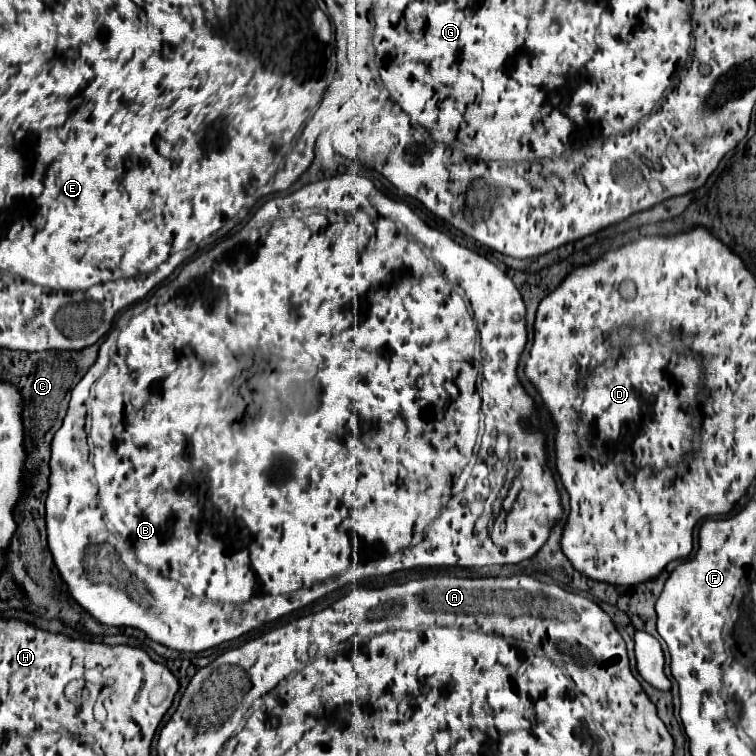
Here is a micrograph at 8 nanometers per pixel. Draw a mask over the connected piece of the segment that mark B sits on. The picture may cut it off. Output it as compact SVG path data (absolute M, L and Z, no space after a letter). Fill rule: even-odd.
M343 173L343 175L335 175L331 179L323 179L317 183L309 183L305 187L301 187L299 191L285 195L285 197L273 197L269 199L265 205L261 205L255 215L247 221L247 225L229 235L227 239L223 239L221 243L217 243L215 247L211 247L209 251L203 251L199 257L191 259L187 265L183 265L183 269L179 271L179 275L171 281L167 281L165 285L157 287L157 293L153 291L147 299L143 299L141 303L135 303L133 307L129 307L117 321L115 331L106 337L101 349L99 349L99 357L95 361L95 365L85 373L85 377L75 385L75 389L71 391L71 401L69 401L69 409L67 415L63 419L61 429L55 433L53 443L51 443L51 475L49 475L49 493L47 493L47 543L49 543L49 551L55 557L55 567L59 569L59 575L63 577L69 595L83 607L87 609L97 621L105 623L105 625L115 625L115 627L137 627L141 631L145 631L153 641L159 641L171 649L177 651L189 651L189 653L199 653L205 649L211 649L215 645L221 645L225 641L237 639L243 633L249 633L265 623L271 623L299 607L305 607L307 603L327 595L329 591L347 585L347 583L359 583L365 577L373 577L373 575L389 575L393 571L401 571L401 569L411 569L417 565L429 565L429 567L485 567L485 565L507 565L507 563L519 563L523 559L533 557L543 543L549 537L549 529L551 525L557 521L557 517L561 515L561 503L559 503L559 491L555 485L553 475L549 473L545 461L545 435L539 431L527 431L525 427L521 427L519 431L519 415L521 419L529 417L533 413L533 401L531 397L523 391L523 387L517 381L517 365L519 365L519 355L523 351L527 343L527 329L525 329L525 303L521 299L521 293L517 291L517 287L513 285L513 281L497 267L495 263L490 261L484 255L478 252L467 249L459 243L455 243L453 239L449 239L447 235L435 228L429 227L425 221L417 217L408 204L405 202L393 199L387 194L377 189L373 182L362 173ZM479 417L483 417L487 435L507 435L511 439L511 449L515 453L515 469L517 475L513 479L513 485L509 489L507 499L501 505L501 511L497 513L495 521L491 521L491 525L487 525L487 531L475 531L475 515L469 511L467 505L459 505L457 507L447 507L453 489L453 479L461 475L463 467L469 463L471 459L471 451L477 439L477 427L479 427Z

